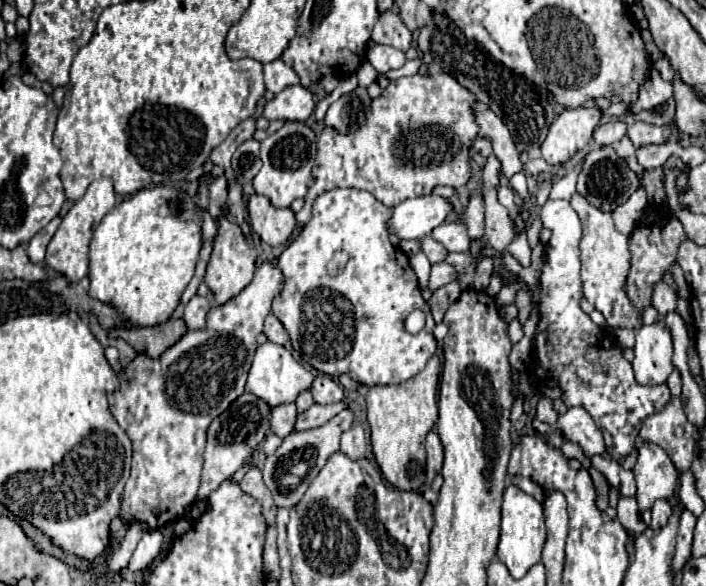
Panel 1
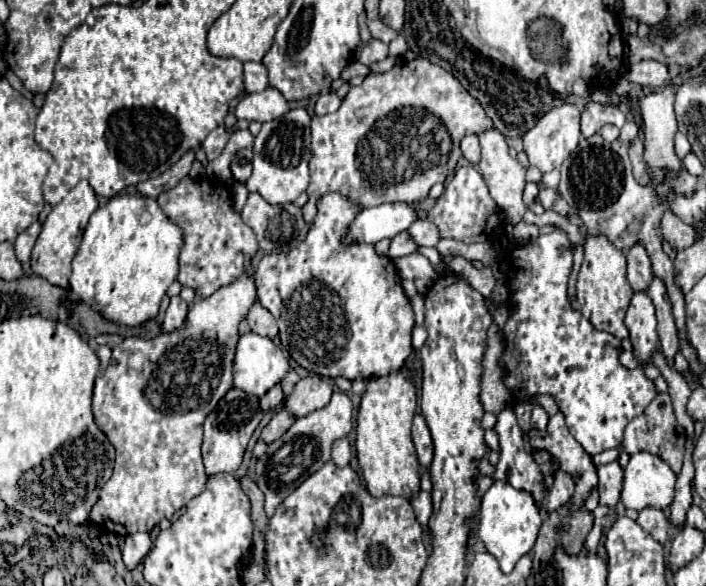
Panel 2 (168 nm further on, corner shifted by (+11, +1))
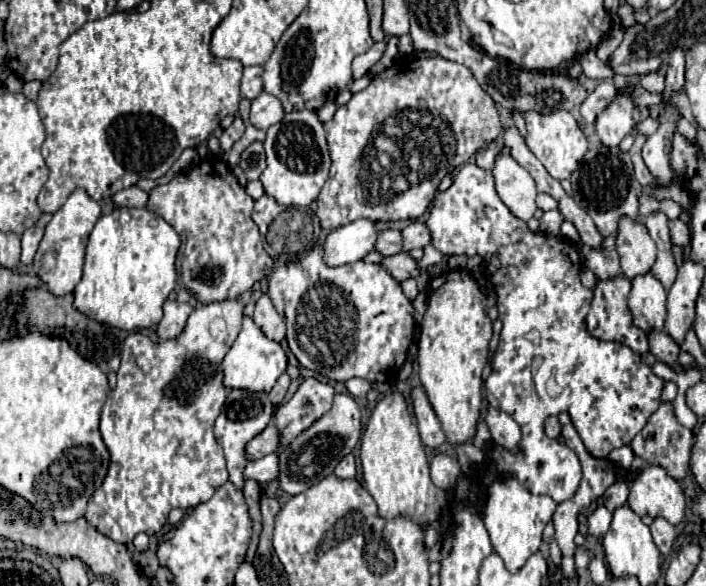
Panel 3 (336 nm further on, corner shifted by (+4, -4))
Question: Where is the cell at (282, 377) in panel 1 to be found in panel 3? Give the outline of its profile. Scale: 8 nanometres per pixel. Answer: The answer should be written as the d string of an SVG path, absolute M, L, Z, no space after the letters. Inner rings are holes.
M243 316L241 332L223 358L223 374L225 374L223 384L227 388L245 388L245 390L255 390L255 392L259 392L259 390L269 392L273 388L273 384L277 382L277 378L285 372L285 368L287 368L287 356L285 356L285 350L281 348L281 344L271 342L253 324L253 320L249 316Z

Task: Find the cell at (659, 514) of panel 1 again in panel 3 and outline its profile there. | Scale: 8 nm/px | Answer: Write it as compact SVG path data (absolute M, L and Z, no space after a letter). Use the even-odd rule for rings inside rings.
M655 518L653 524L651 524L651 534L653 534L653 540L655 540L659 552L663 556L667 556L671 552L671 548L673 548L675 538L677 538L675 526L671 526L665 518Z

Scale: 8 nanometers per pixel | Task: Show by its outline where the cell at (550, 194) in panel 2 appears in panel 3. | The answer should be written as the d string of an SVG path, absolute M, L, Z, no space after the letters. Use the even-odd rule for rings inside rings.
M549 210L543 214L543 218L539 220L539 230L543 234L551 234L551 236L559 236L559 226L563 222L563 216L559 210Z

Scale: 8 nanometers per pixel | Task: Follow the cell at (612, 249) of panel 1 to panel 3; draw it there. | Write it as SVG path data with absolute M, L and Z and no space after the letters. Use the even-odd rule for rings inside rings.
M619 276L615 280L607 280L607 282L597 282L595 296L591 302L591 314L587 314L587 330L591 336L595 336L599 340L621 342L621 344L629 346L635 354L645 356L649 352L649 342L647 342L647 334L641 328L633 326L633 316L627 306L629 290L631 290L631 280L625 276Z

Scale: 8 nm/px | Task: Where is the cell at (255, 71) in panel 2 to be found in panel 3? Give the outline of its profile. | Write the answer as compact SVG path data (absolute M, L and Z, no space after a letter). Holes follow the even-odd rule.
M247 66L243 70L241 78L241 96L247 100L255 100L263 92L263 82L261 82L263 66Z

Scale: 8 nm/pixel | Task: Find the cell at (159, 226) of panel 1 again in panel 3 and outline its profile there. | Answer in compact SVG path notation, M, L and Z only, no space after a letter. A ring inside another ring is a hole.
M121 208L97 220L89 234L83 278L73 290L73 306L119 330L153 328L163 318L163 302L175 288L175 256L179 234L157 214L147 208Z

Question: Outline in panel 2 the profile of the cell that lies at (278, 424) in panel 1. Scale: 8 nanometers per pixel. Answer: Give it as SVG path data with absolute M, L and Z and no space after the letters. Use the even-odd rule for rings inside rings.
M276 385L276 387L272 387L272 389L270 389L262 399L260 399L260 409L262 409L264 413L268 413L268 411L276 409L282 401L284 401L282 389L280 389L280 385Z

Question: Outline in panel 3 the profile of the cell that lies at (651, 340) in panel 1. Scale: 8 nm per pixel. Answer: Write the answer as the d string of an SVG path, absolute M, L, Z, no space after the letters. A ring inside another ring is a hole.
M639 274L631 280L633 288L629 294L629 310L633 314L633 324L639 326L641 330L649 332L653 328L661 330L667 310L665 310L665 300L667 292L663 284L651 274Z

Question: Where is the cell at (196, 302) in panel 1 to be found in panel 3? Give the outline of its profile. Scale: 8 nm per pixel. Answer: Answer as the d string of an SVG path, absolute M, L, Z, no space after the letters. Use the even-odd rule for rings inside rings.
M167 300L163 304L163 320L159 322L157 326L157 336L161 340L171 340L171 338L177 338L183 328L185 328L185 322L189 318L189 314L193 312L193 308L189 304L181 304L177 300Z

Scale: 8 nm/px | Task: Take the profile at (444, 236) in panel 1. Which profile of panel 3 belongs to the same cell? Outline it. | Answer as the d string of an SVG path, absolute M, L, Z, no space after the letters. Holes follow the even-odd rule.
M411 222L401 230L403 236L403 252L409 252L413 248L423 248L431 242L431 234L423 222Z

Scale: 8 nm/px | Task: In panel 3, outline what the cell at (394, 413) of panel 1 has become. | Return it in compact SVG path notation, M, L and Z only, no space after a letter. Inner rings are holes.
M399 392L385 394L377 402L361 440L361 466L365 488L373 496L381 518L391 520L397 516L411 516L411 520L419 526L427 526L439 516L445 492L429 478L429 462L419 430L413 424L405 398Z

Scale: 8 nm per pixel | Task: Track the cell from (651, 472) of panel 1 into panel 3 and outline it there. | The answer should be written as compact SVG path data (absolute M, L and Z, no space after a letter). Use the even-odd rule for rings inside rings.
M645 466L629 486L627 504L637 516L663 516L673 526L685 520L685 496L661 466Z

